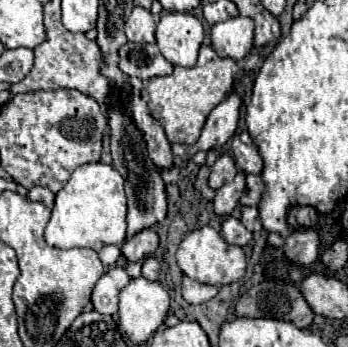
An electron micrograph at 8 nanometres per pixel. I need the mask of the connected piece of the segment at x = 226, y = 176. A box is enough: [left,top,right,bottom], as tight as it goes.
[209,154,237,188]

